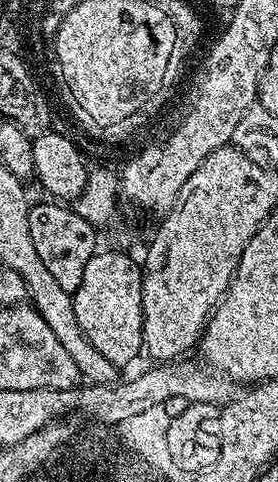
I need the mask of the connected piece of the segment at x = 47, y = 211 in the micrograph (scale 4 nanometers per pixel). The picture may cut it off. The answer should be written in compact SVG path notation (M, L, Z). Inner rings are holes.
M57 200L34 201L29 207L31 241L44 267L51 272L56 283L70 292L83 284L83 271L87 269L87 260L99 249L97 243L98 227L92 226L83 216L79 216L76 208L69 204L62 204Z

